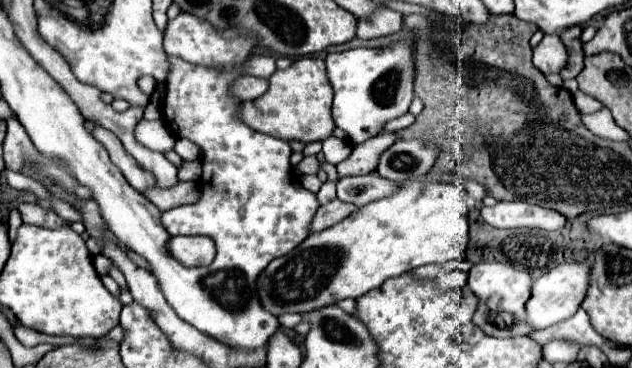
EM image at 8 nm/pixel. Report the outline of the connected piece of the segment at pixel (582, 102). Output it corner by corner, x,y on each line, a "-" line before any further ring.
577,95
577,109
581,113
595,113
595,111
601,111
605,109
603,103
599,103
597,99
593,97
587,97
587,95

